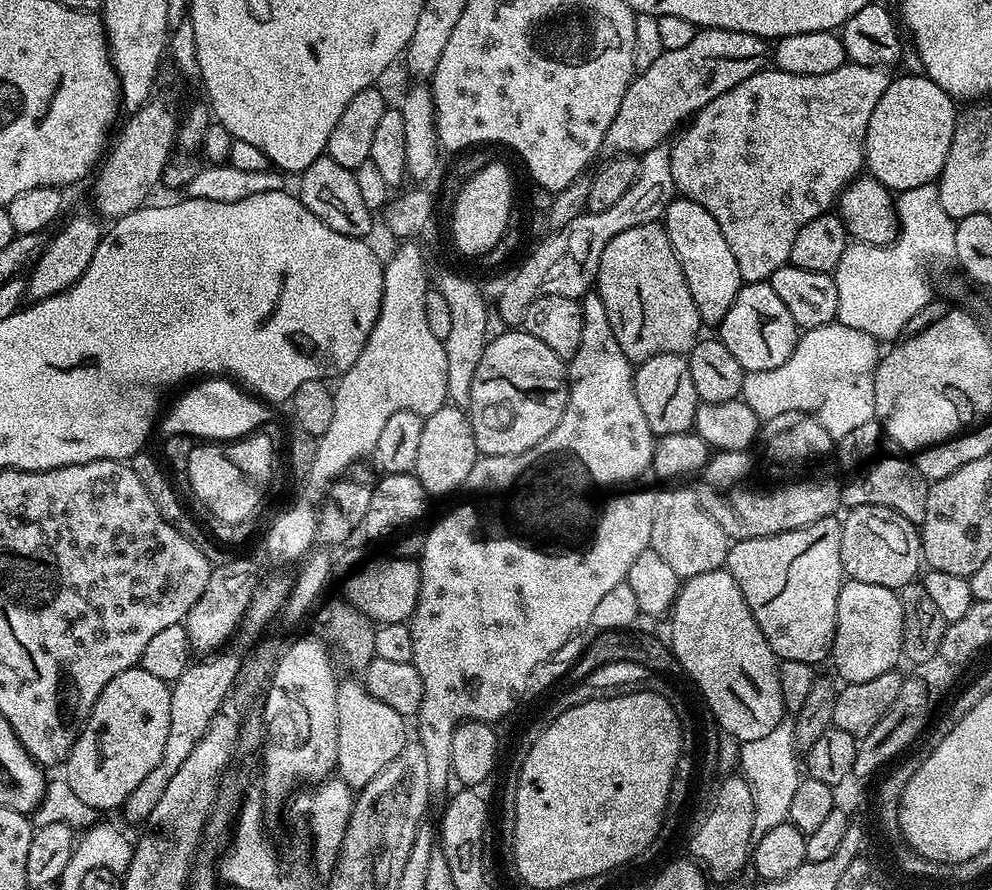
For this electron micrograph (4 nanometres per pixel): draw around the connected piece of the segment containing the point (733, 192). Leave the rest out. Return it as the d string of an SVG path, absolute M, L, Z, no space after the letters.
M851 62L844 63L841 68L830 74L810 74L809 76L790 74L775 66L768 66L750 78L746 78L746 82L738 82L738 86L726 90L726 94L714 98L714 102L710 102L701 112L697 112L689 119L683 131L671 141L670 166L674 170L677 193L683 199L698 202L698 206L710 210L714 222L718 222L718 230L722 230L722 234L726 237L726 243L730 245L730 250L734 253L734 262L738 262L738 274L743 283L757 284L760 280L771 281L774 270L778 270L783 264L788 263L790 246L794 246L794 238L798 234L798 230L802 230L802 226L806 226L806 222L810 222L810 218L818 218L824 212L833 211L845 186L851 184L857 176L865 171L866 126L870 126L870 114L874 114L874 106L878 106L878 98L882 98L882 94L886 94L890 83L888 75L889 73L885 69L867 68Z

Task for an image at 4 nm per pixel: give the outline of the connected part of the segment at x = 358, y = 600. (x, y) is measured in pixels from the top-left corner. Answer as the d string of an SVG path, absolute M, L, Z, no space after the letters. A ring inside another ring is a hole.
M360 556L344 572L343 599L377 625L411 621L418 600L420 565L415 559L395 560L392 556Z

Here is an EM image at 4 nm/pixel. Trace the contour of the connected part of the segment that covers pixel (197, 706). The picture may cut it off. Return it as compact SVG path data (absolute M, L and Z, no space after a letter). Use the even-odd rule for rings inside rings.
M276 570L273 576L265 575L262 582L257 583L254 594L250 598L250 606L243 619L240 620L240 626L234 639L227 645L225 650L215 654L205 655L197 662L189 663L187 670L182 673L177 680L171 681L170 687L170 734L166 734L166 750L162 750L162 758L158 758L158 766L130 790L126 802L122 806L122 813L130 823L139 825L147 820L150 810L158 806L158 801L162 799L162 793L166 790L166 785L174 779L174 774L182 762L186 762L190 750L198 746L202 734L210 726L214 714L226 702L226 698L236 686L236 679L244 665L244 659L255 649L256 645L261 643L264 631L268 628L268 623L275 616L278 616L283 606L288 601L288 595L292 589L293 577L291 575L283 576L280 570Z

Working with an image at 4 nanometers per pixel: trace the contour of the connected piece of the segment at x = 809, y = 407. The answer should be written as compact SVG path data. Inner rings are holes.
M833 322L809 328L794 346L794 354L774 370L750 372L742 382L740 396L761 421L787 412L811 412L833 438L850 434L857 426L876 420L874 374L878 342L862 330Z

